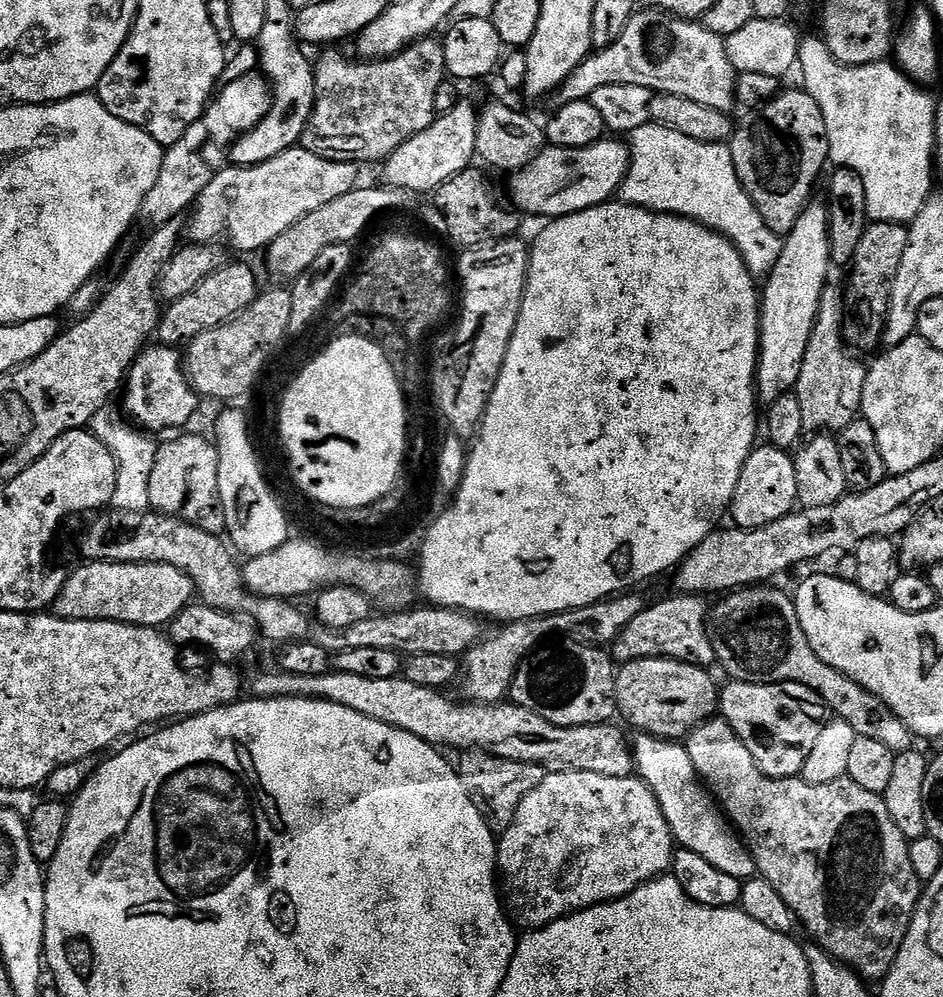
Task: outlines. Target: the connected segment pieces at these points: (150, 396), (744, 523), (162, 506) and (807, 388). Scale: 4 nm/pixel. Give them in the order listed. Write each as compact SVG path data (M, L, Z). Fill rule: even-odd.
M159 342L145 347L133 362L122 385L123 396L122 408L127 419L149 434L168 432L171 428L180 428L183 424L190 423L198 403L196 391L192 389L188 374L184 370L181 349Z
M757 446L746 458L738 486L734 490L730 509L731 523L737 528L761 528L778 522L797 507L798 474L796 461L785 449L771 446ZM764 447L764 448L763 448Z
M180 436L177 440L161 443L156 450L154 470L150 470L148 502L157 513L176 516L179 520L185 520L187 524L193 524L207 532L223 533L225 531L224 507L220 505L218 494L218 450L215 443L204 436Z
M829 282L818 306L814 328L810 330L810 342L806 345L802 370L794 389L798 403L802 406L805 433L838 434L861 415L860 403L868 368L851 356L853 353L844 339L845 323L844 289L839 283L836 285L836 282Z

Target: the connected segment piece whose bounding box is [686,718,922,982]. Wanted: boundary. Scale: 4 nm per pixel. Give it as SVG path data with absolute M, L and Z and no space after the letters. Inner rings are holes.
M713 718L705 724L699 724L686 737L686 747L690 754L690 762L694 762L697 777L703 781L725 817L742 837L748 853L754 858L757 873L766 882L770 882L770 886L774 886L774 890L778 890L778 894L782 894L782 902L786 902L786 906L790 906L799 927L801 929L804 927L812 935L811 939L823 952L828 952L848 968L853 968L860 976L864 977L865 981L883 981L884 977L888 975L890 966L894 966L894 958L898 958L898 950L902 950L902 942L910 930L910 922L916 913L922 891L922 882L918 878L918 874L914 874L914 865L910 862L910 850L908 849L910 842L902 834L902 830L898 830L898 826L894 826L894 818L890 818L890 810L886 810L883 795L865 790L848 775L829 784L808 784L800 776L770 778L766 774L762 774L762 770L756 765L754 758L750 758L750 750L746 750L742 738L738 738L736 731L722 718Z

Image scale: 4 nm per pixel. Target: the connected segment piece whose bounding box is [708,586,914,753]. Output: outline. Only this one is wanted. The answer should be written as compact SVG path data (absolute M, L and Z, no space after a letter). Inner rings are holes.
M753 586L729 592L708 613L708 637L714 646L716 664L729 672L732 680L751 684L801 684L814 690L835 719L850 722L857 736L874 738L890 746L892 752L906 752L913 747L911 730L870 690L854 682L846 674L826 666L806 642L806 634L798 622L796 602L776 586Z

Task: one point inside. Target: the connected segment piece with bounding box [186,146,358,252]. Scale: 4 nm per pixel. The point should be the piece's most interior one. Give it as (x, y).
(250, 206)

